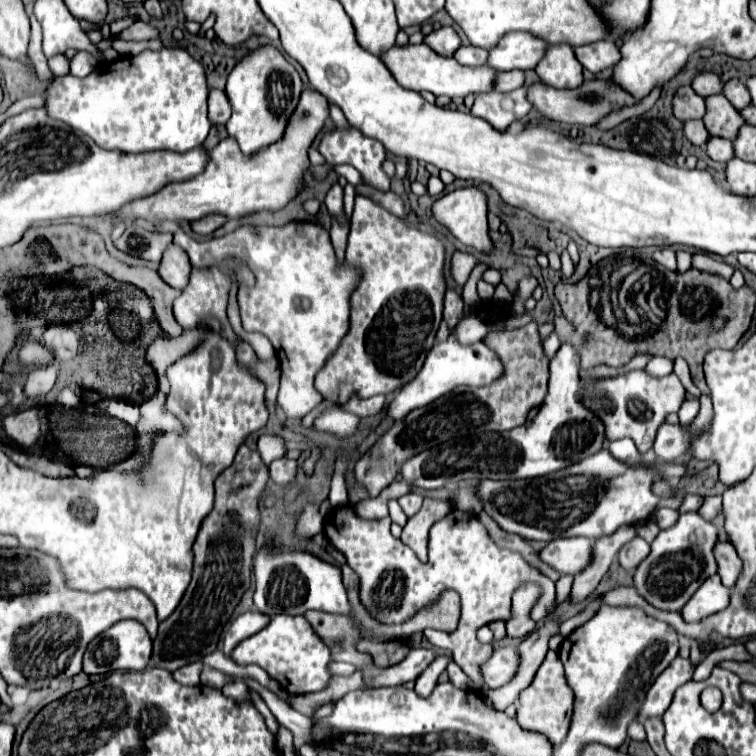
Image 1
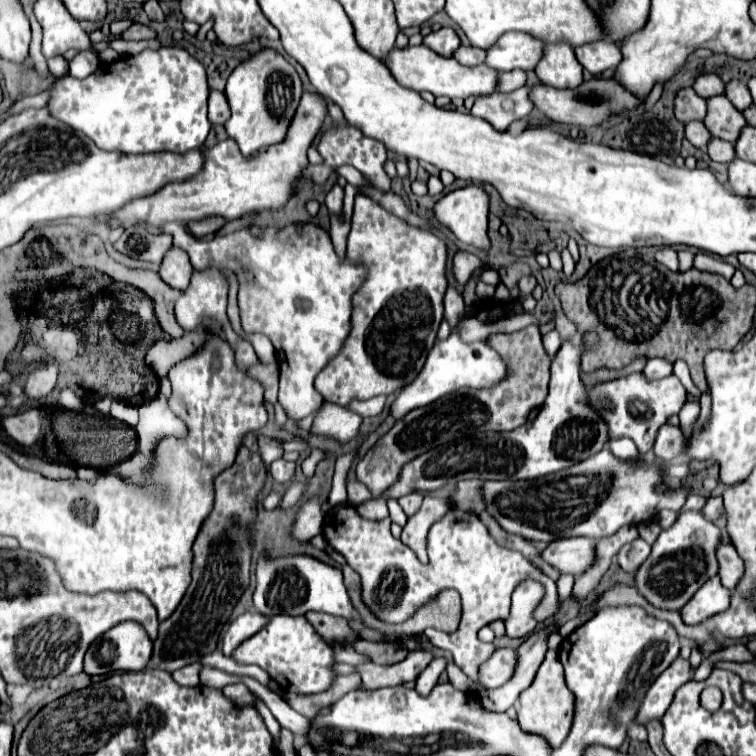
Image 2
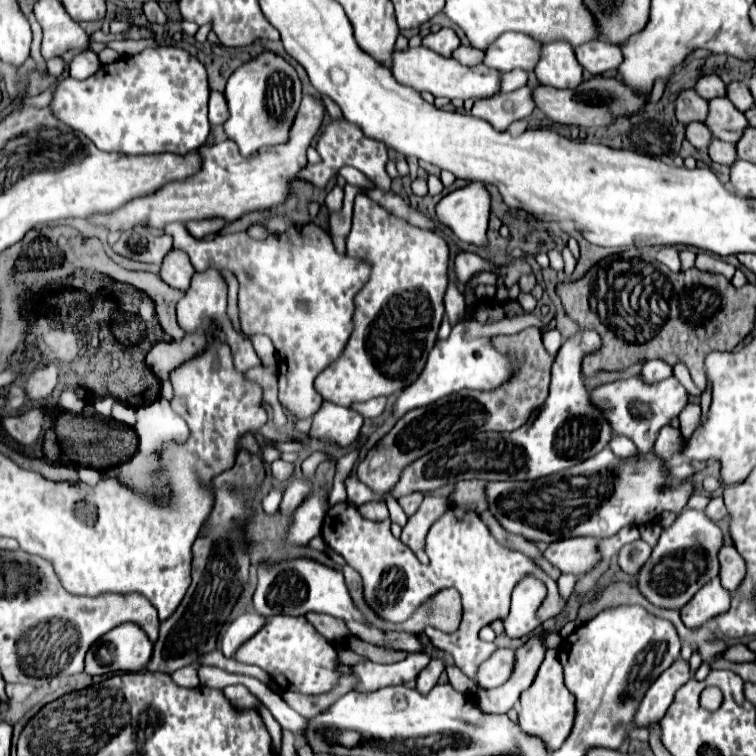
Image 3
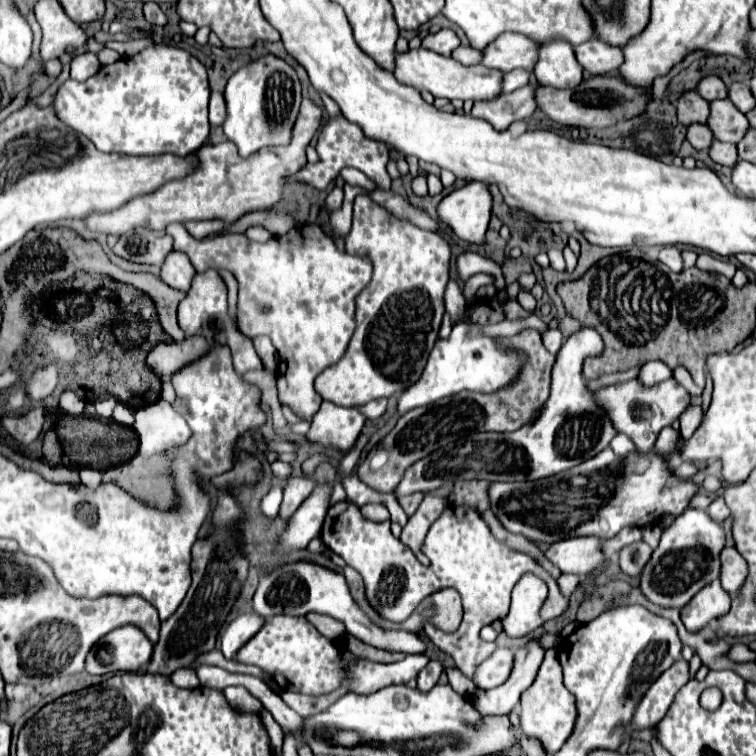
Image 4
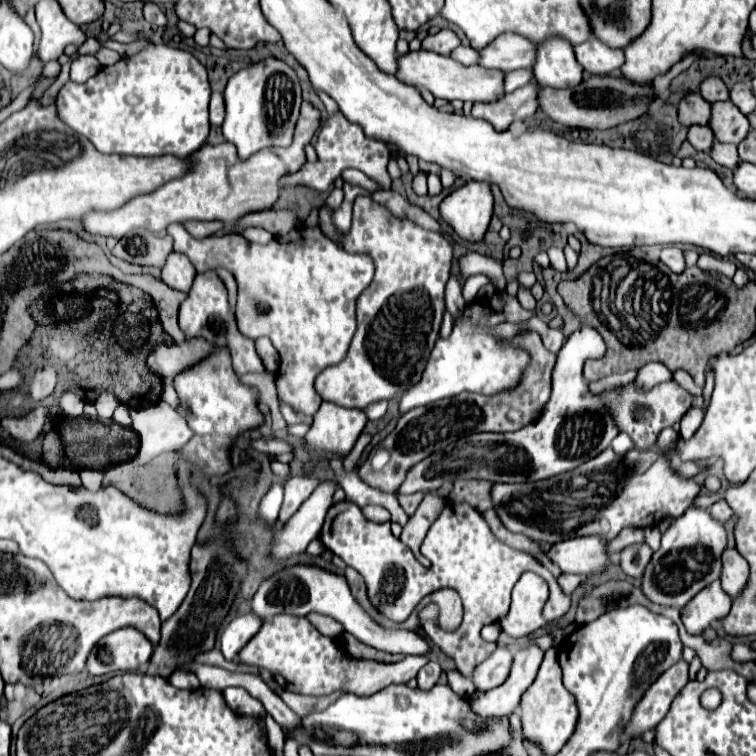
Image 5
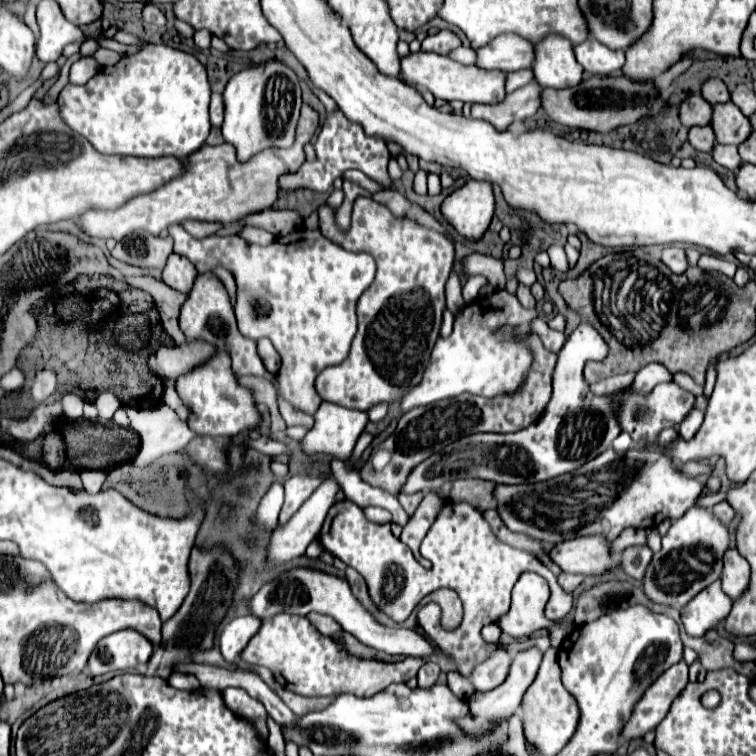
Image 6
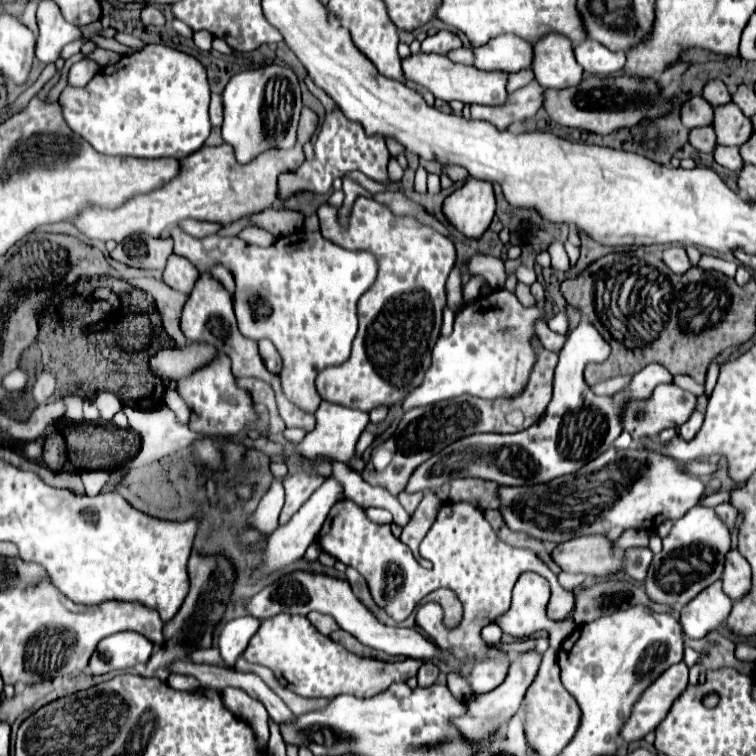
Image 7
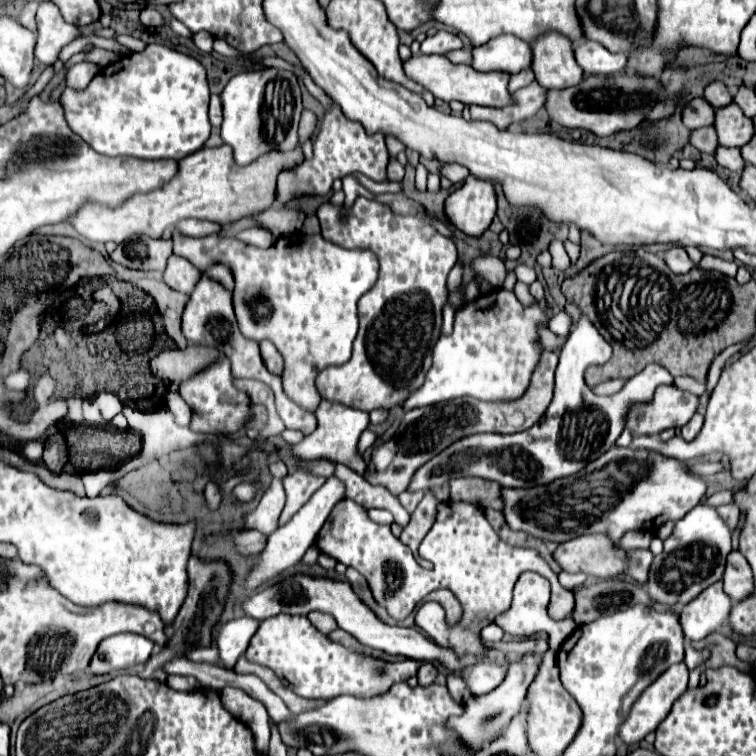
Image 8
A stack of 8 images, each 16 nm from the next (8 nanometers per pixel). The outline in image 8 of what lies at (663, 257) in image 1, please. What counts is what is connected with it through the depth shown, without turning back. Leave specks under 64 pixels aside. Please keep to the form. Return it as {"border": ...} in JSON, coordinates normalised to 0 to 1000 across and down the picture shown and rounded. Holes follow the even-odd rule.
{"border":[[[886,325],[878,336],[878,347],[894,362],[905,362],[905,360],[915,357],[915,344],[910,341],[910,336],[902,325]]]}

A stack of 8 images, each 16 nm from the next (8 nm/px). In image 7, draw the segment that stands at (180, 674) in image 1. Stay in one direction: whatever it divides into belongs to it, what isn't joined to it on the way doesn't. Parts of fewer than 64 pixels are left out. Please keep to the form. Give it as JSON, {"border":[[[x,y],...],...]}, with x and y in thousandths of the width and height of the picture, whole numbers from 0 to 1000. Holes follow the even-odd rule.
{"border":[[[226,892],[221,903],[233,913],[262,913],[265,910],[265,903],[258,896],[238,892]]]}

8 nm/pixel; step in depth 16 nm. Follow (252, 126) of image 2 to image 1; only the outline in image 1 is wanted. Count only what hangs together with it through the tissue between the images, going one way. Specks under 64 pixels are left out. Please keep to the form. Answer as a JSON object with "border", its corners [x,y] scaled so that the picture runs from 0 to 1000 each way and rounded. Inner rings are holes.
{"border":[[[354,58],[328,69],[312,82],[302,101],[299,124],[307,135],[307,153],[299,161],[299,175],[317,188],[323,204],[333,204],[354,190],[362,190],[376,177],[381,153],[394,138],[397,119],[399,108],[392,90],[373,74],[368,63]],[[368,116],[376,116],[376,122],[368,122]],[[360,132],[365,132],[365,146],[360,143]]]}

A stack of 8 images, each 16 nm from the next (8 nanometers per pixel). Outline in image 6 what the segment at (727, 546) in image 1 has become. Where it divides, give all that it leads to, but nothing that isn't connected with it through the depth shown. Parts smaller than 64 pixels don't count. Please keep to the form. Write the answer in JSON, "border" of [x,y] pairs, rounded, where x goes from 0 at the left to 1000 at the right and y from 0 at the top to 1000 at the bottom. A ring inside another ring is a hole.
{"border":[[[963,725],[958,730],[958,754],[955,754],[955,778],[958,783],[974,794],[987,778],[992,767],[992,749],[989,743],[979,735],[974,725]]]}

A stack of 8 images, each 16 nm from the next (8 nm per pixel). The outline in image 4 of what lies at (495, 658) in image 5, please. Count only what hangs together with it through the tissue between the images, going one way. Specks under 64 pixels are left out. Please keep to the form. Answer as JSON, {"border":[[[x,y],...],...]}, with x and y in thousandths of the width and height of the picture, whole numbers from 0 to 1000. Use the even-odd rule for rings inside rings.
{"border":[[[659,857],[640,878],[635,878],[635,884],[627,892],[627,905],[638,913],[648,913],[656,910],[661,905],[667,905],[677,889],[677,878],[680,878],[680,865],[672,857]]]}

